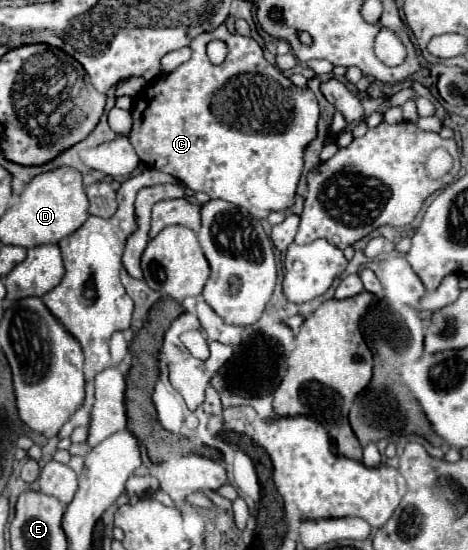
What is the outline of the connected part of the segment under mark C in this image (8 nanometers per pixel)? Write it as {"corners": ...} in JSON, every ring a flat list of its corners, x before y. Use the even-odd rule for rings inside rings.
{"corners":[[219,25,211,33,197,35,191,41,191,49,193,49,193,57,187,63,179,65,173,73,169,73,167,79,157,79,157,81,147,83,147,87,133,101,133,127,131,127,131,133,129,133,129,141,135,147,139,159,147,167,151,167,151,169,157,169,157,171,173,175,175,179,181,179,193,191,205,191,211,199,219,197,219,199,231,201,231,203,247,209,257,219,263,219,271,211,287,211,287,209,291,209,293,203,295,203,295,189,297,189,297,183,299,183,299,177,301,177,301,171,303,171,303,153,305,153,305,147,317,137,319,105,317,105,317,99,315,99,313,91,295,87,281,73,279,67,271,65,263,57,263,51,261,51,261,47,257,45,257,41,253,37,243,37,243,35,237,35,237,33,229,33,225,25],[213,39,219,39,219,41,223,41,227,45,227,57,225,57,225,61,221,65,213,65,209,61,209,57,207,57,207,43,213,41]]}

